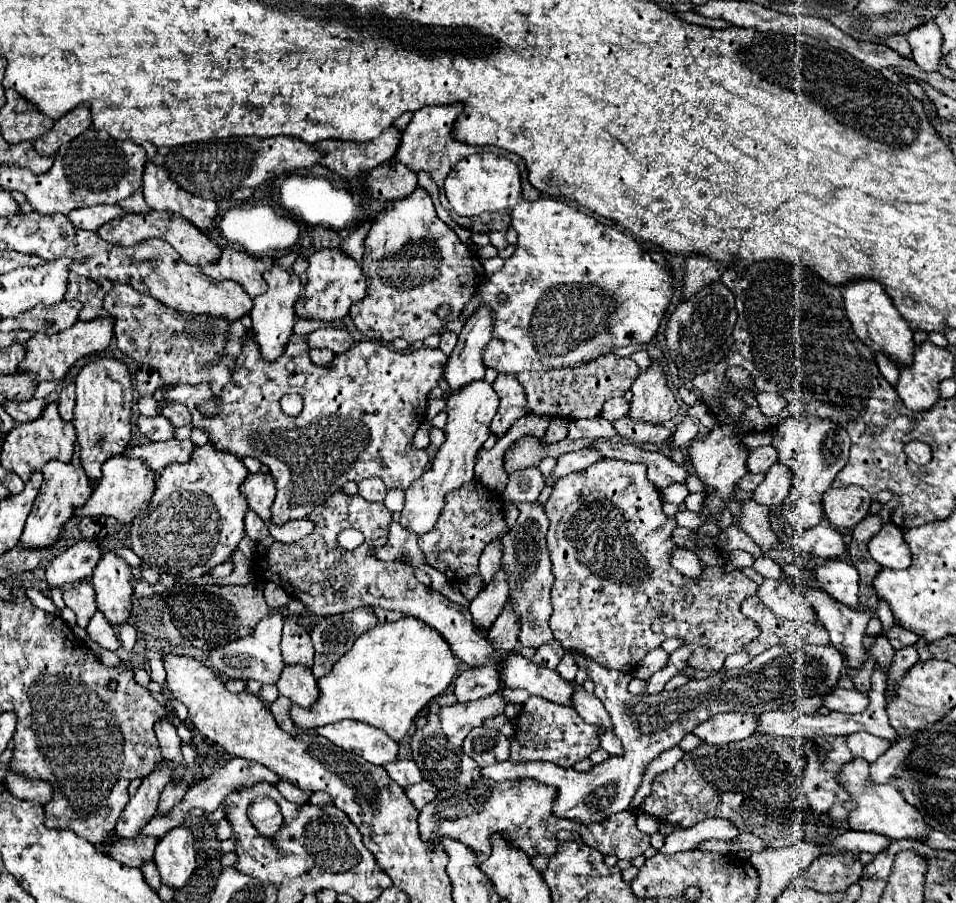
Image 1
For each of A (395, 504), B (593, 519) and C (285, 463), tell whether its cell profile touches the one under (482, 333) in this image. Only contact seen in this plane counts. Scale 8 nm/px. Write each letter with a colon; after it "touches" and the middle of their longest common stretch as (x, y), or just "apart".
A: apart
B: apart
C: touches (445, 366)

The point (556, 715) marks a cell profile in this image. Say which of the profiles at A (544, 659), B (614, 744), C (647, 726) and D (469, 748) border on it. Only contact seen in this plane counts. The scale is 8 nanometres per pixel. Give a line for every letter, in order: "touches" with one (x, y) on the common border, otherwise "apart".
A: apart
B: touches (598, 739)
C: touches (542, 760)
D: touches (509, 748)

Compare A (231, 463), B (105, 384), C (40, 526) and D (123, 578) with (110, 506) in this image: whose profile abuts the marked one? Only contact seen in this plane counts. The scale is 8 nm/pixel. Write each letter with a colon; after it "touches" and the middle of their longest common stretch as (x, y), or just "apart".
A: touches (149, 500)
B: touches (106, 460)
C: touches (87, 500)
D: apart

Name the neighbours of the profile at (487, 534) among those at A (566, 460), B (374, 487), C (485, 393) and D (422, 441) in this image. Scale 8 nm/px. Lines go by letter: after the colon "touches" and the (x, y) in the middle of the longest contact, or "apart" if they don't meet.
A: apart
B: apart
C: touches (443, 505)
D: apart

